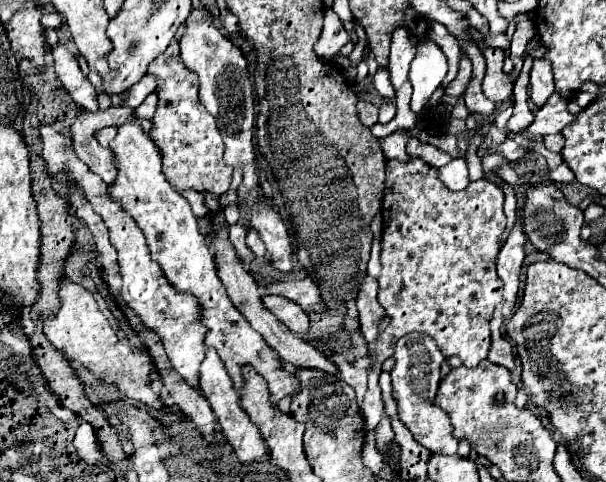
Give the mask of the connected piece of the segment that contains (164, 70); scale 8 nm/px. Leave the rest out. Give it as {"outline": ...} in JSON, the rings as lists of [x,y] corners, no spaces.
{"outline":[[[176,38],[170,42],[166,52],[156,56],[156,60],[148,64],[148,74],[154,74],[158,80],[158,108],[152,120],[150,138],[160,150],[166,180],[178,192],[198,190],[212,192],[216,196],[224,194],[232,182],[232,168],[224,164],[224,142],[220,130],[216,126],[216,120],[212,120],[212,114],[208,114],[206,108],[200,104],[196,74],[184,68]]]}

